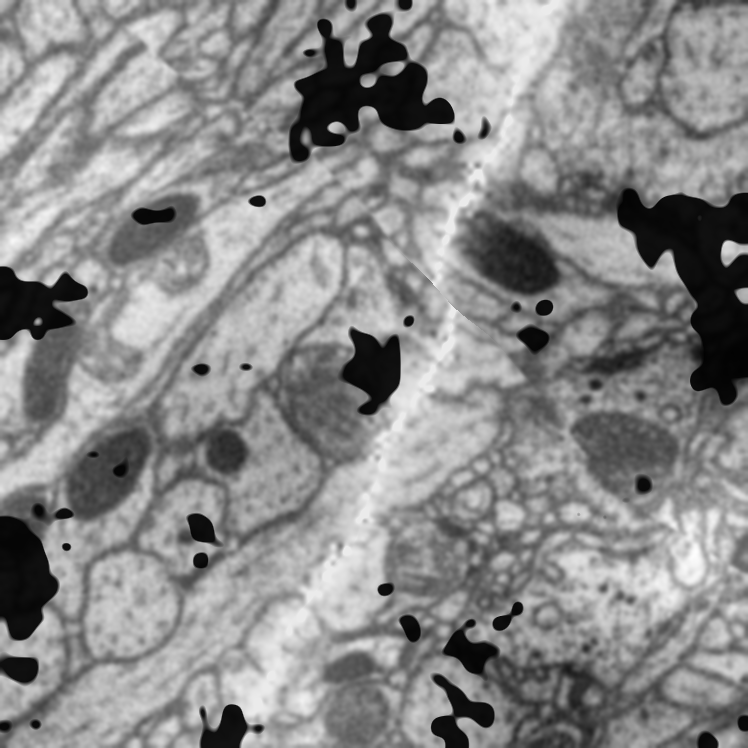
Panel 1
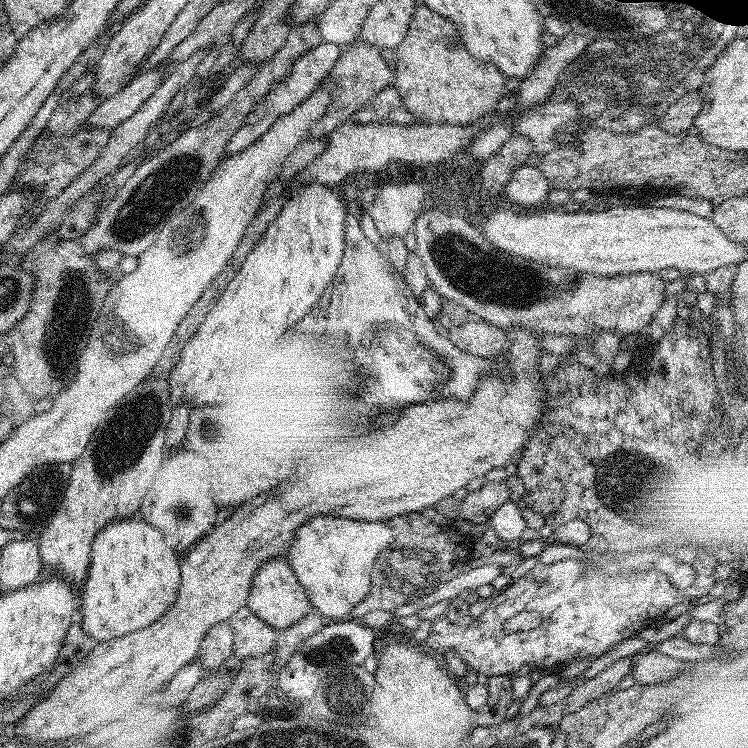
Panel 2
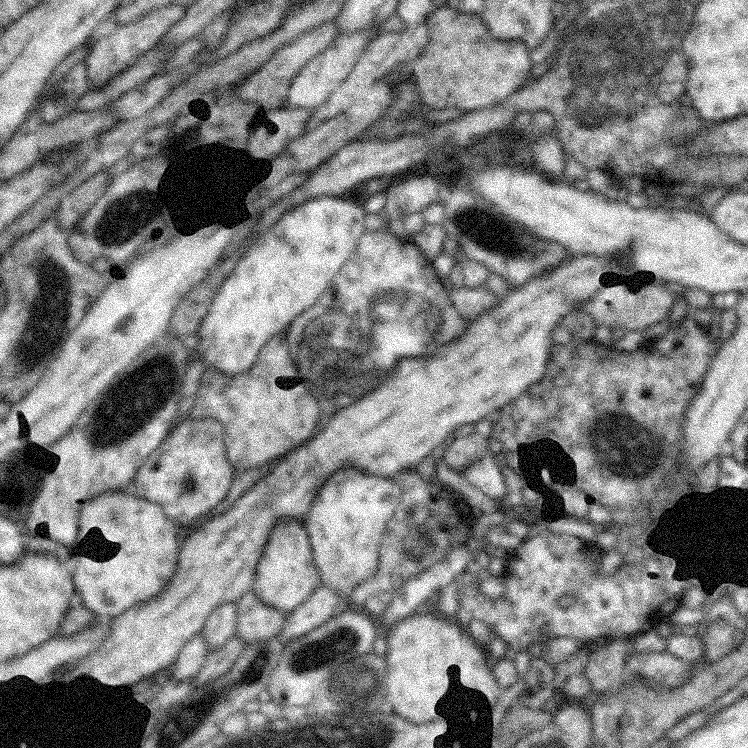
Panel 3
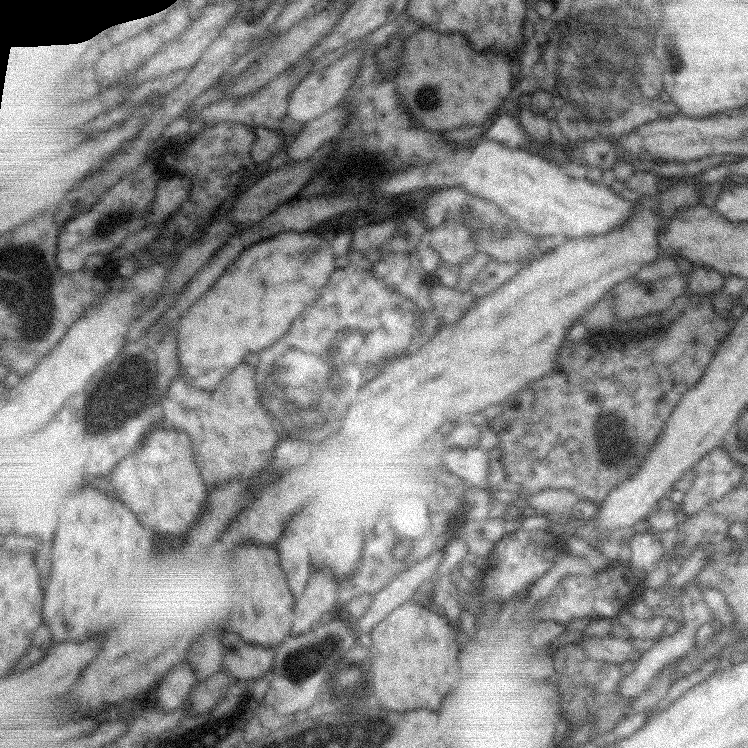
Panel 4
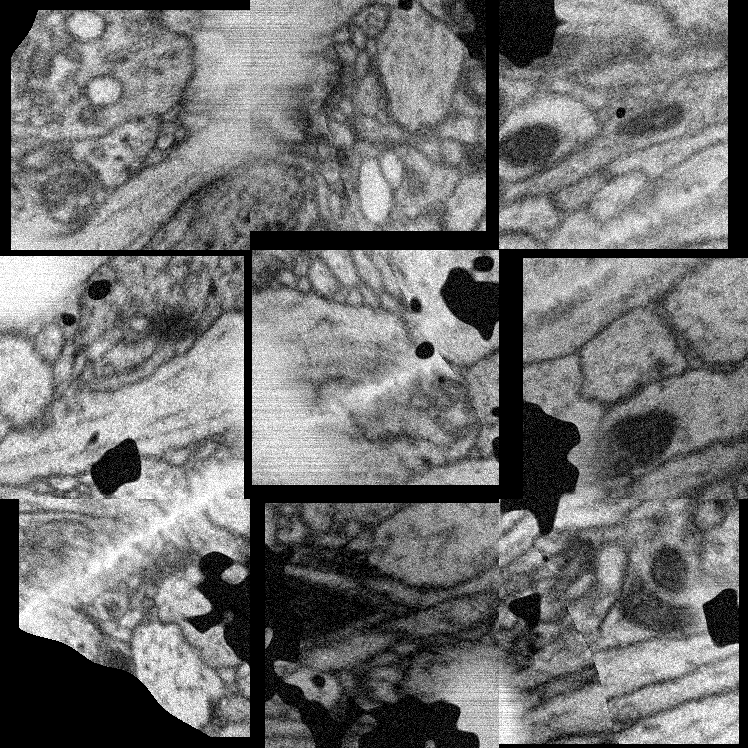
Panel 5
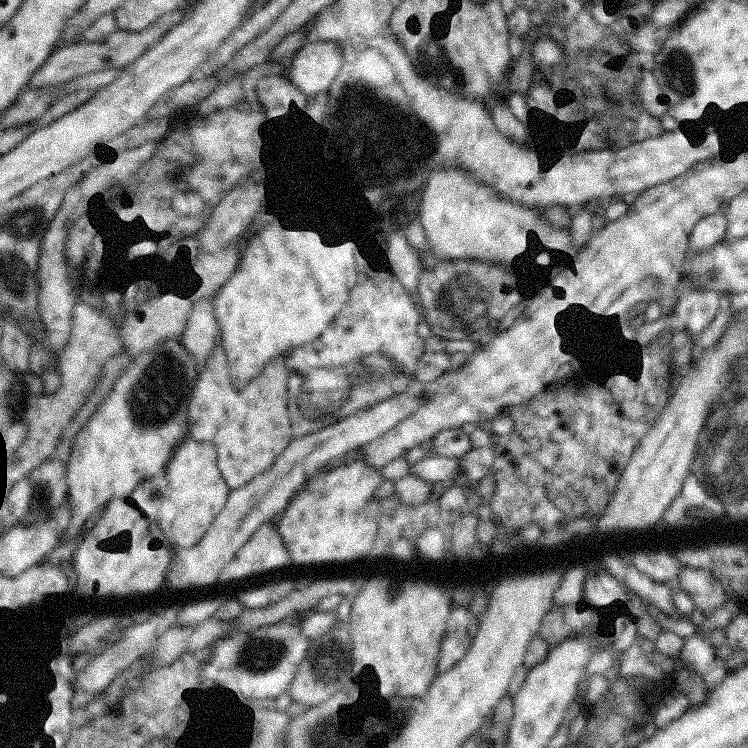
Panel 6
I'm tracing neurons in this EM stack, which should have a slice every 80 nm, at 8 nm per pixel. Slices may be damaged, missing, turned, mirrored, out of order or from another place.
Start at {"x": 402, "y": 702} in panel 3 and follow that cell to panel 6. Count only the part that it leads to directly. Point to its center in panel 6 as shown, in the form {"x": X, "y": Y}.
{"x": 398, "y": 623}

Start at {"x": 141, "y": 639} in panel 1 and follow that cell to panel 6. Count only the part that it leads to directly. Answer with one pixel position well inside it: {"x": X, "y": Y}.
{"x": 120, "y": 568}

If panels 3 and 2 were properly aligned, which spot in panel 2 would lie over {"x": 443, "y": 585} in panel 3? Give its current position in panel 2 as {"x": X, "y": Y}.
{"x": 427, "y": 609}

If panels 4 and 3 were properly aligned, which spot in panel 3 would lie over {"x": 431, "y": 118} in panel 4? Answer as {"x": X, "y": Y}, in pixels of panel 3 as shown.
{"x": 445, "y": 91}

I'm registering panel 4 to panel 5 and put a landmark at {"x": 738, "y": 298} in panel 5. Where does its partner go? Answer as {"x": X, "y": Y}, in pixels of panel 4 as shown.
{"x": 82, "y": 562}

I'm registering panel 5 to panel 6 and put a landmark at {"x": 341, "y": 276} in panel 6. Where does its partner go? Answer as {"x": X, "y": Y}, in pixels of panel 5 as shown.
{"x": 399, "y": 534}

